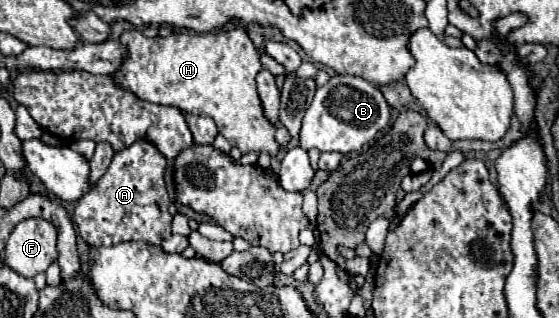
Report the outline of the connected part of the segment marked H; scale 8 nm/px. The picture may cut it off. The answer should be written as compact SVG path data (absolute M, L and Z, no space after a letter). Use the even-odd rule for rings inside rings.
M232 27L230 31L220 31L220 33L172 33L168 37L152 37L152 39L132 29L132 31L124 31L118 41L124 41L124 45L128 45L128 61L124 61L124 65L116 73L112 73L116 85L132 91L136 97L144 101L156 105L172 105L182 113L212 117L218 125L218 131L228 141L234 141L242 153L266 151L272 157L278 153L280 145L274 141L276 127L264 117L256 93L254 79L256 73L262 69L260 55L242 27Z

